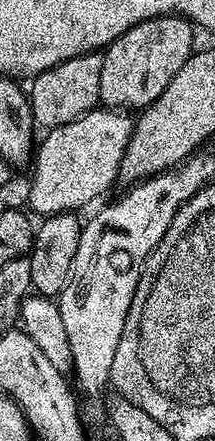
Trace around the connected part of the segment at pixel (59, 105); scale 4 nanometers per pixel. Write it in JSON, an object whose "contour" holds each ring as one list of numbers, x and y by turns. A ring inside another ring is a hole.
{"contour":[[103,54,80,55,71,57,71,61,63,61,43,73,32,76,30,87,27,87,31,113,34,124,38,128,48,129,67,125,67,121,75,121,88,111,98,110,101,103,99,81,103,78]]}

